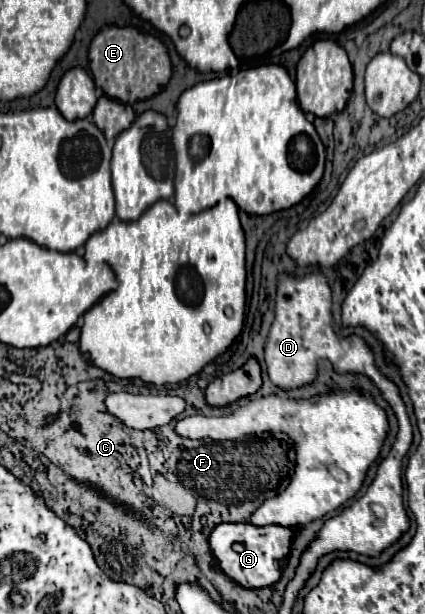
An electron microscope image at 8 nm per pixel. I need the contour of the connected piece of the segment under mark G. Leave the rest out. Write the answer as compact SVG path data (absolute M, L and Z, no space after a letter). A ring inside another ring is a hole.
M221 523L209 535L209 547L219 563L219 569L245 589L269 587L279 581L281 565L289 555L293 531L281 525L255 527L251 523Z

